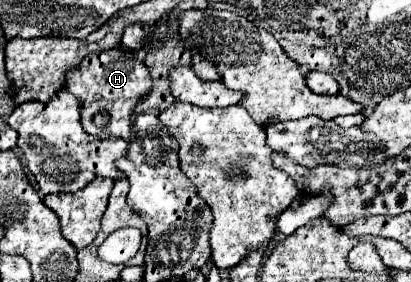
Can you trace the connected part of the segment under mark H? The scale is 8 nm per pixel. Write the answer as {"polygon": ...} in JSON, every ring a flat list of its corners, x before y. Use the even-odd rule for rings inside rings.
{"polygon":[[123,46,85,56,77,72,69,72,69,80,67,80,67,90,81,102,81,118,83,118,85,132,99,138,117,136,117,138,123,138,125,142,131,142,131,134,133,134,131,128,133,128,133,116,135,116,133,110,151,92,151,86,153,86,153,80,145,62,139,60,135,52,129,52],[99,110,107,110,113,116,109,128,99,130,91,122,93,114]]}

